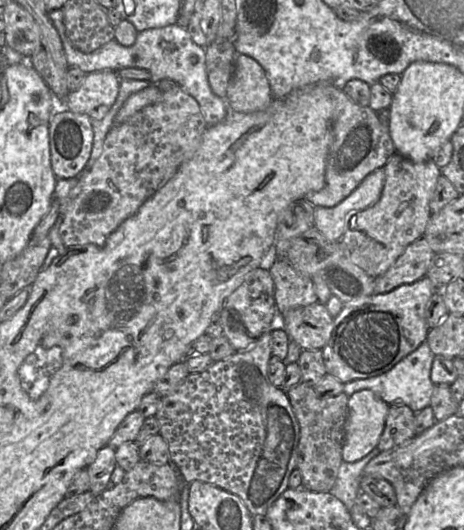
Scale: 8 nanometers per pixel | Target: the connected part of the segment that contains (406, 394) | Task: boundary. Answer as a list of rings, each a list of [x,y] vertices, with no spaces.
[[[424,341],[415,351],[400,360],[389,371],[370,378],[347,382],[348,386],[346,390],[349,393],[349,397],[357,391],[369,389],[388,405],[393,403],[405,404],[417,413],[425,407],[430,406],[434,387],[430,378],[434,356],[428,343]]]

